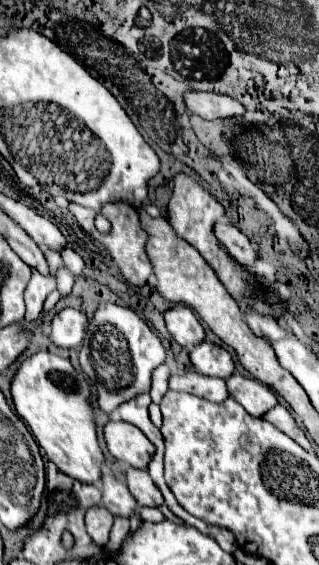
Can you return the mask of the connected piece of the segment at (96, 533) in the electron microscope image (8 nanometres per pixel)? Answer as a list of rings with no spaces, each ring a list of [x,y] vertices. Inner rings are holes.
[[[102,506],[90,508],[90,512],[86,512],[86,530],[98,546],[106,546],[112,522],[114,522],[114,516],[110,516],[110,512]]]

